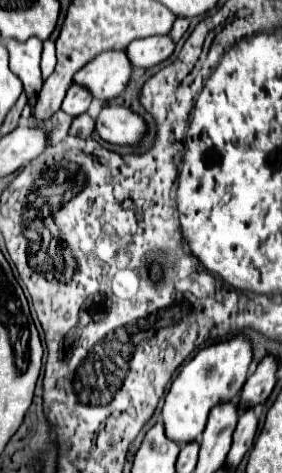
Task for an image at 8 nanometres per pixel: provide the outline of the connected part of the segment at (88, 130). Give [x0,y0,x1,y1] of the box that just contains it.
[69,113,95,137]

